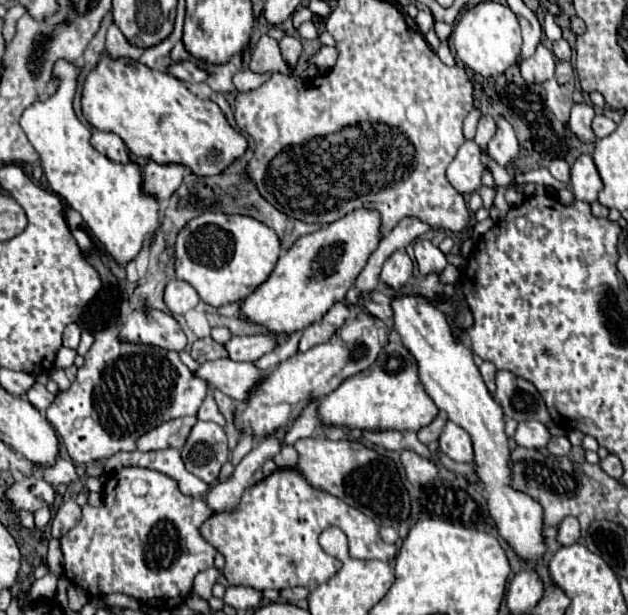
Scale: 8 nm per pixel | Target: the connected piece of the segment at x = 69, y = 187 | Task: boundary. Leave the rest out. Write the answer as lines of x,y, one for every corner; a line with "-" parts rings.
66,59
54,63
52,75
58,79
56,91
44,99
34,101
20,119
28,141
40,155
50,189
58,193
68,207
76,209
86,221
88,229
106,245
108,253
126,265
132,261
144,241
144,235
154,233
158,227
158,203
142,195
142,171
136,163
112,163
90,145
90,129
76,117
72,101
82,67

